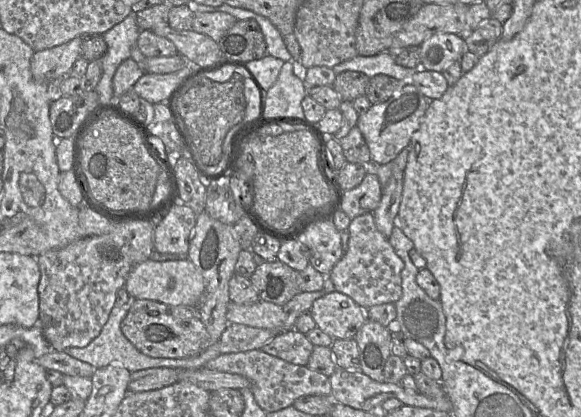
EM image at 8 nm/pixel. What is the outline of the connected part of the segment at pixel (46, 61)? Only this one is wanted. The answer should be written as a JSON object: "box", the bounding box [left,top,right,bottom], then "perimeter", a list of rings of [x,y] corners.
{"box":[30,37,82,83],"perimeter":[[[75,37],[61,45],[35,51],[30,68],[33,78],[40,83],[50,83],[59,76],[69,75],[81,56],[82,37]]]}

